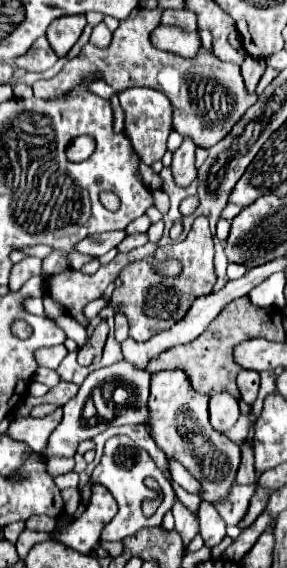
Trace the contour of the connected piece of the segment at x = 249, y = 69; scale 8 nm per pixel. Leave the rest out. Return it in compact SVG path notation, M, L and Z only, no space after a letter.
M246 58L242 62L242 76L244 76L248 92L256 90L264 70L266 70L266 60L262 60L262 58Z

